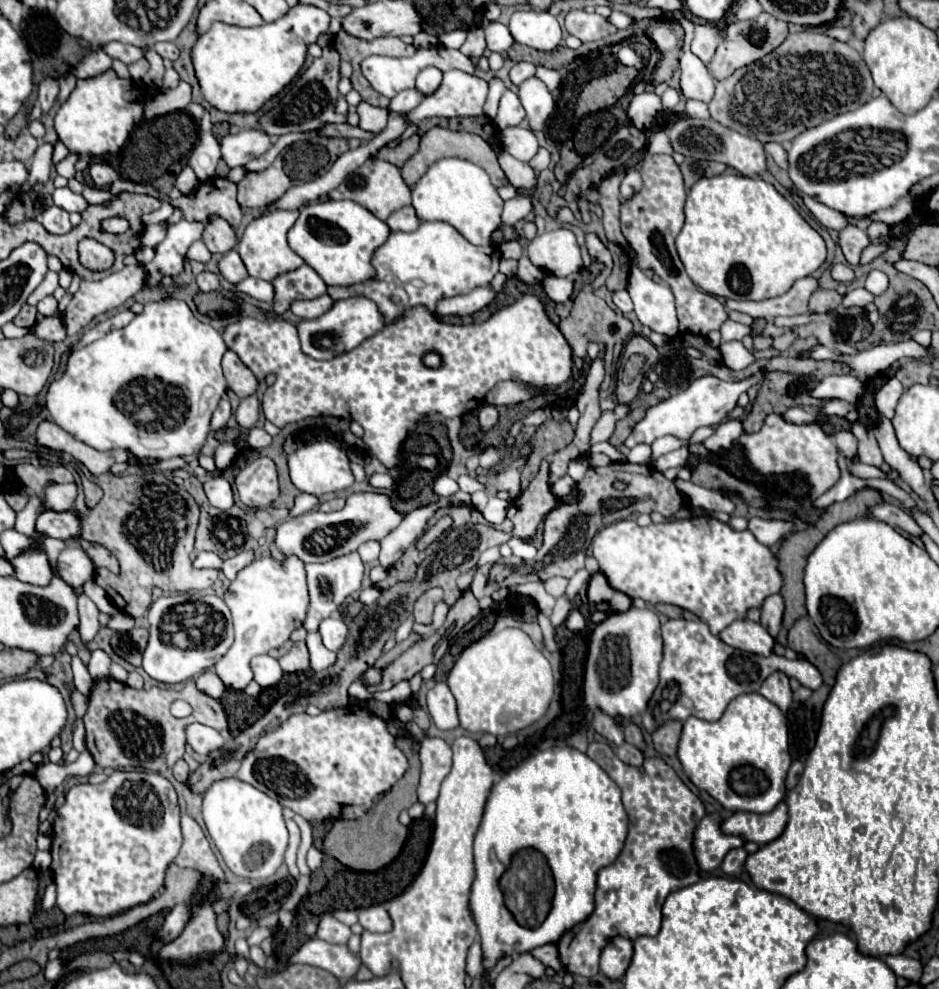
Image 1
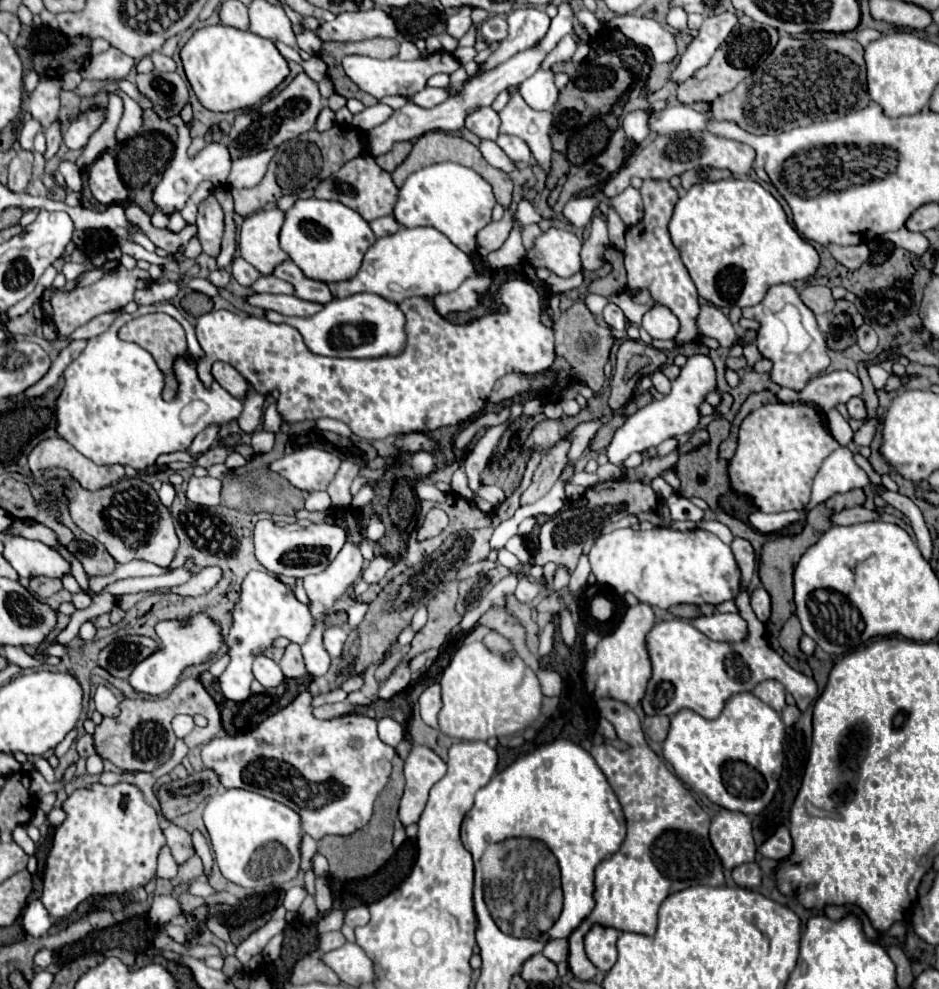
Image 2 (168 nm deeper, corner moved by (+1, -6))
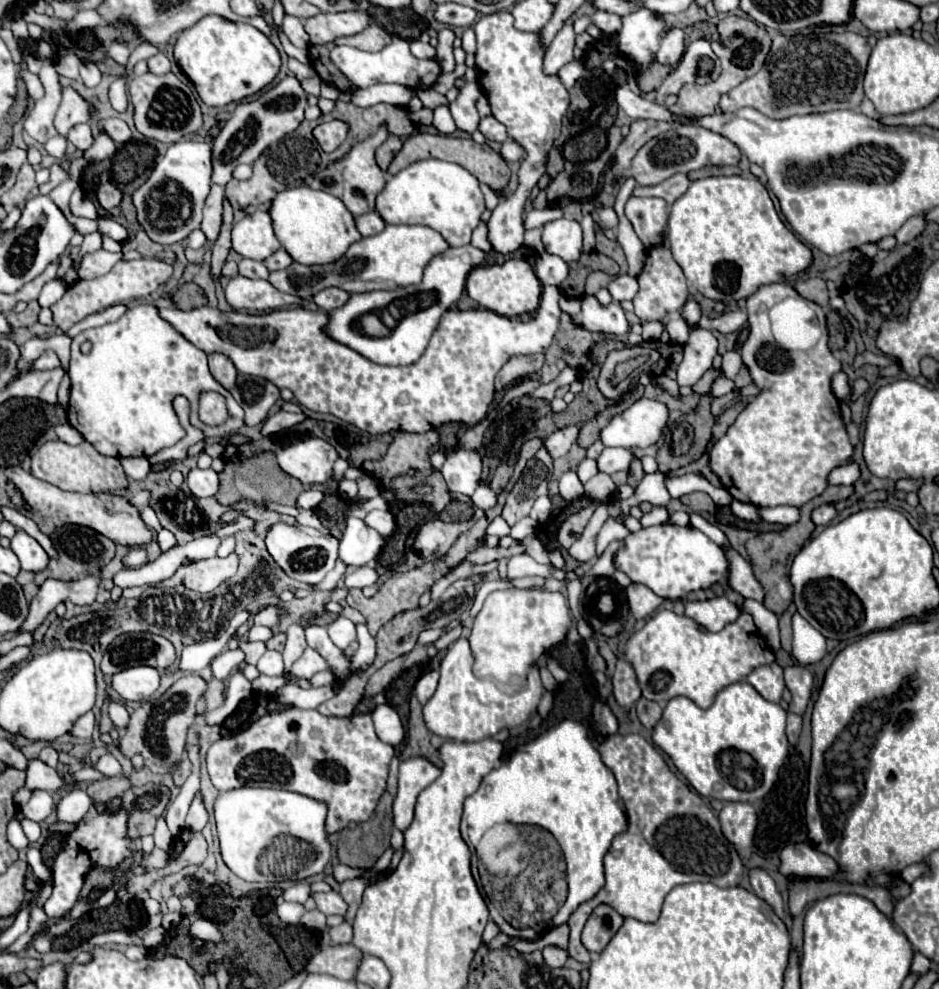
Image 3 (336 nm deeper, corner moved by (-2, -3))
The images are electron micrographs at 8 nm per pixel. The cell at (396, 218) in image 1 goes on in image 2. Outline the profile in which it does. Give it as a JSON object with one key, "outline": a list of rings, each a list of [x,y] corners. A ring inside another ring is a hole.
{"outline":[[[383,216],[383,218],[377,218],[375,222],[369,222],[369,226],[371,226],[371,230],[375,232],[375,236],[377,236],[377,238],[383,238],[383,236],[395,234],[395,232],[401,228],[401,224],[399,224],[393,216]]]}

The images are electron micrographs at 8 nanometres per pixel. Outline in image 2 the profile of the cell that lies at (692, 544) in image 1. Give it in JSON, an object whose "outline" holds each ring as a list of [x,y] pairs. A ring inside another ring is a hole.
{"outline":[[[619,528],[609,534],[603,534],[589,552],[591,572],[595,574],[599,584],[607,584],[615,588],[619,596],[627,592],[635,594],[641,602],[649,606],[657,606],[667,610],[675,604],[713,604],[719,606],[727,600],[735,600],[741,594],[741,570],[735,562],[731,548],[721,542],[715,534],[707,530],[687,530],[679,532],[673,528],[653,528],[653,530],[633,530],[633,528]]]}

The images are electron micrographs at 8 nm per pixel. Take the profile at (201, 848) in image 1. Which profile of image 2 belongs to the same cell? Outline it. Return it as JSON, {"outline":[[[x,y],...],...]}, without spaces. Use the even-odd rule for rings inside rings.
{"outline":[[[171,824],[165,830],[165,836],[167,836],[167,846],[171,848],[171,854],[173,854],[173,858],[175,858],[175,862],[179,866],[185,864],[195,854],[193,842],[191,842],[191,834],[185,828]]]}

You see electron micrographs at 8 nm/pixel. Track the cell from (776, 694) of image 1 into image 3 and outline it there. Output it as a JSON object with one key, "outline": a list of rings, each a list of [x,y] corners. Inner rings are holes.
{"outline":[[[770,663],[770,665],[760,665],[756,667],[748,677],[748,683],[752,683],[752,687],[768,701],[778,703],[782,699],[782,689],[784,689],[784,675],[782,675],[782,667],[778,663]]]}

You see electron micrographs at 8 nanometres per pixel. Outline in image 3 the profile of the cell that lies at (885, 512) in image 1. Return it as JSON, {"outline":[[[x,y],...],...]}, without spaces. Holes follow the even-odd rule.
{"outline":[[[820,505],[820,507],[816,507],[816,509],[812,511],[812,521],[814,521],[816,527],[828,525],[834,517],[836,517],[836,509],[830,507],[830,505]]]}

